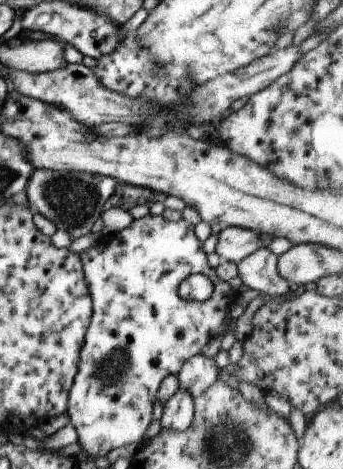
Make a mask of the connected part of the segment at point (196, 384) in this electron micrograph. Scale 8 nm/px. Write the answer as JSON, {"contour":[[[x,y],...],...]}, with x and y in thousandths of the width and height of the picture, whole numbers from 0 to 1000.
{"contour":[[[577,753],[542,768],[519,791],[519,829],[542,832],[554,849],[577,849],[633,808],[636,787],[621,763]]]}

